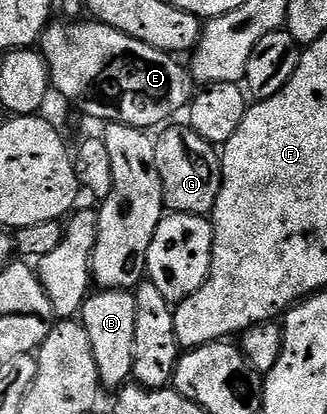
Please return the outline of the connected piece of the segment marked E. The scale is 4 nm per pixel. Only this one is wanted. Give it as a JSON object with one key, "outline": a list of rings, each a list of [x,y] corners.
{"outline":[[[58,20],[51,21],[42,31],[40,53],[50,69],[50,85],[70,102],[75,102],[90,118],[103,118],[103,123],[119,122],[134,126],[138,130],[149,131],[150,126],[161,127],[169,123],[177,110],[185,111],[192,101],[196,86],[192,75],[177,57],[166,54],[144,40],[136,40],[116,28],[97,20]]]}

